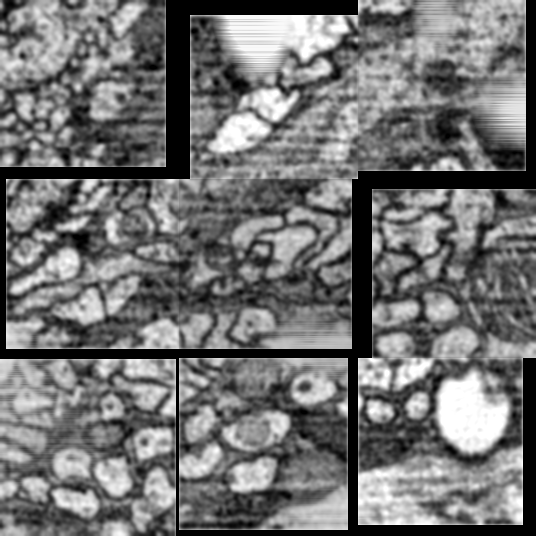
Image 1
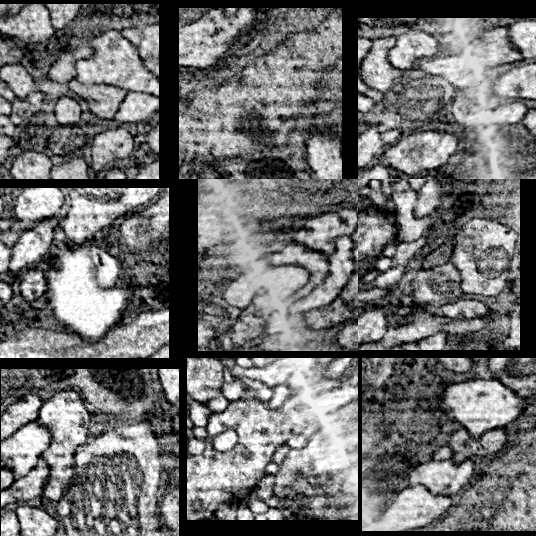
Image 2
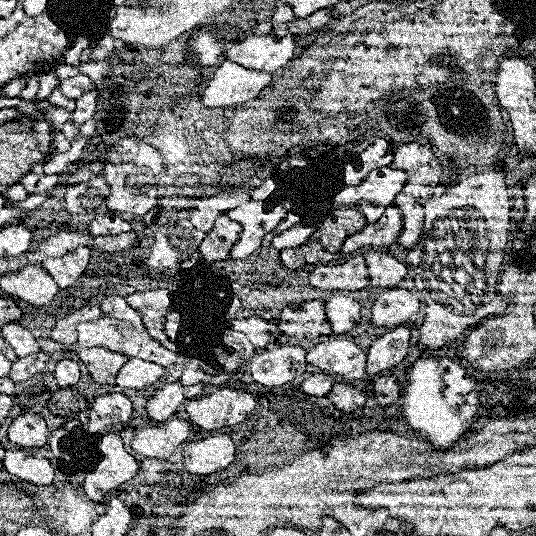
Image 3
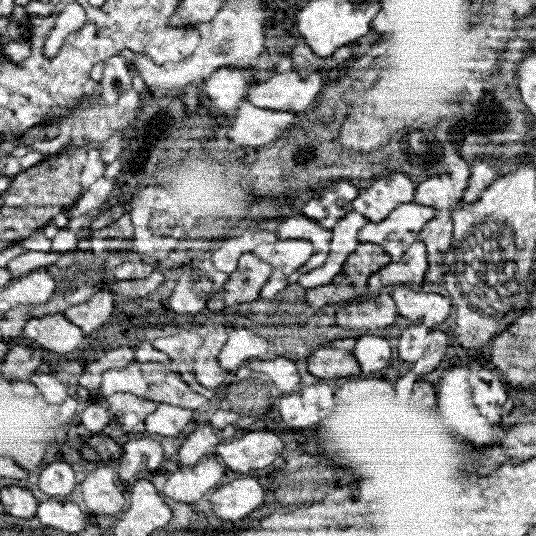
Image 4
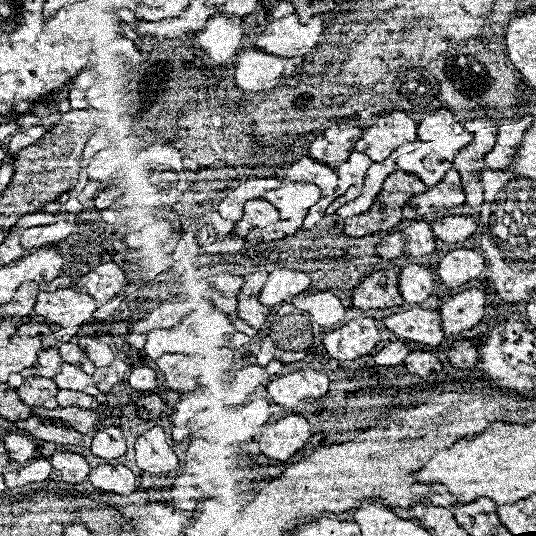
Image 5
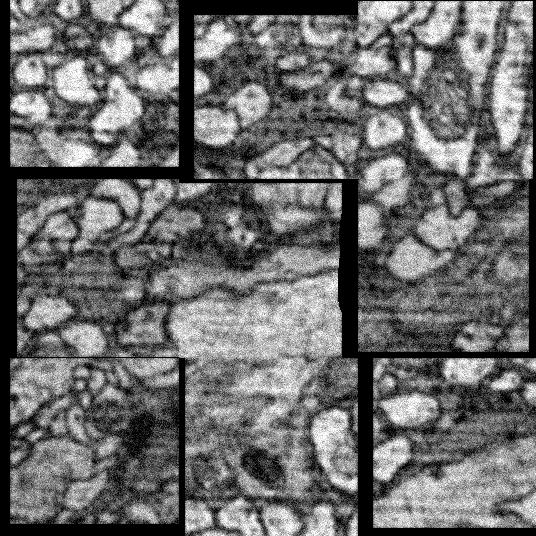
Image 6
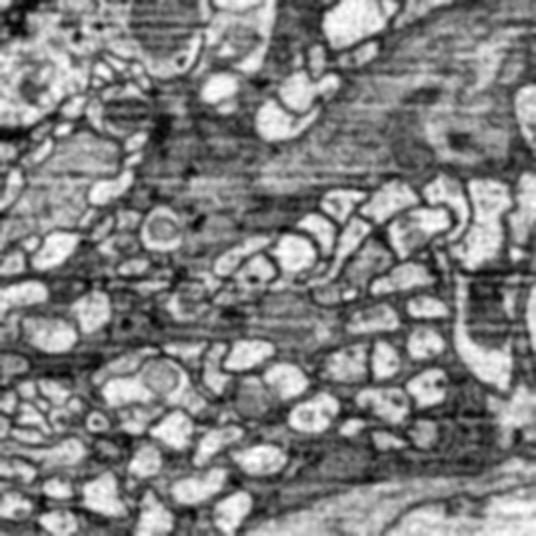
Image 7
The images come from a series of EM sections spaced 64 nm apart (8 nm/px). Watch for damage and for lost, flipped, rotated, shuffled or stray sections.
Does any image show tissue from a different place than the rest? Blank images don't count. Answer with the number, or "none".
none

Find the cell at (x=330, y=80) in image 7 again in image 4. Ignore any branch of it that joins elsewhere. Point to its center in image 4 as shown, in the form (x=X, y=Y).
(x=284, y=93)

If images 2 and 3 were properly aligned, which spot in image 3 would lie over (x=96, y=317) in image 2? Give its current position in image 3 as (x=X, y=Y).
(x=445, y=429)

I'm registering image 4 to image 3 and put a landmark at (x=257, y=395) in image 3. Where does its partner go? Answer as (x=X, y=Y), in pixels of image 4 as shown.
(x=285, y=438)

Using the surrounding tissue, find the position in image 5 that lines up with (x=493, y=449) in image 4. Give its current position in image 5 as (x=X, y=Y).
(x=534, y=404)

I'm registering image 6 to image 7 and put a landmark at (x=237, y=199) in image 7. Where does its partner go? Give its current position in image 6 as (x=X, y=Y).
(x=377, y=329)

